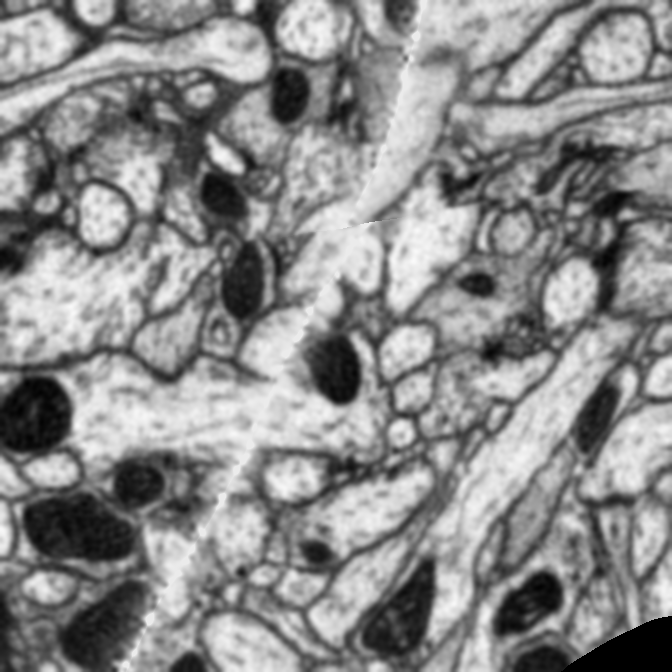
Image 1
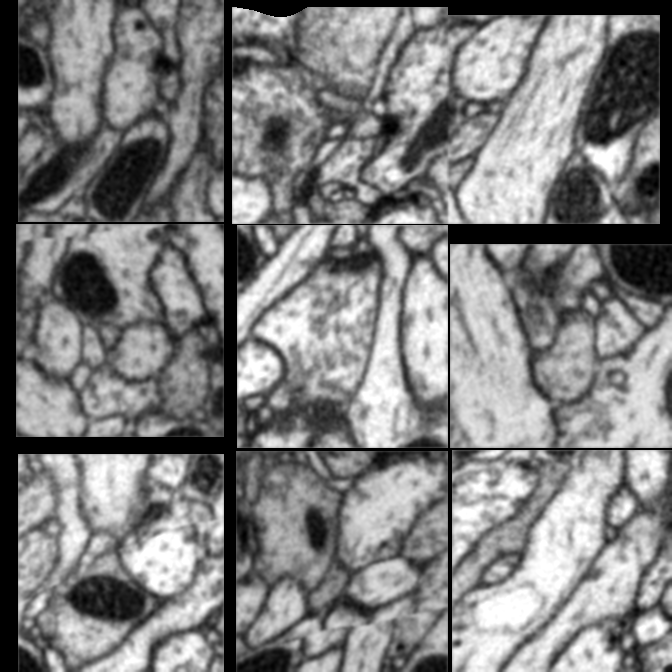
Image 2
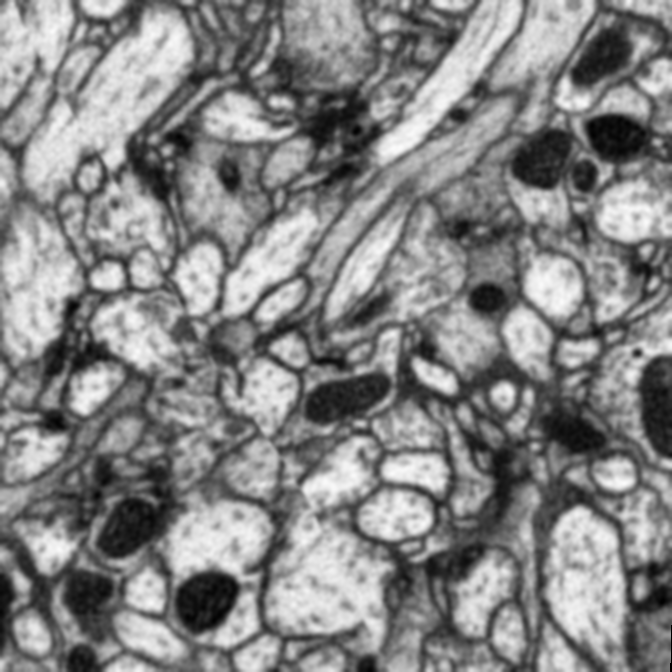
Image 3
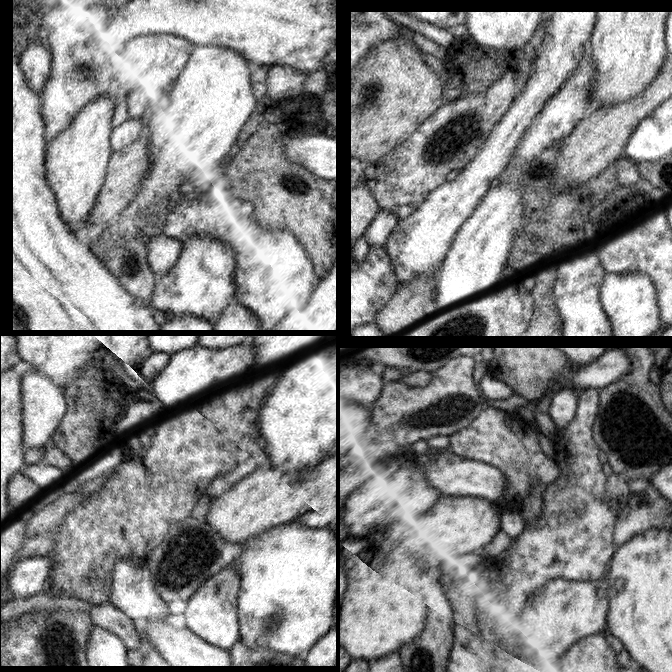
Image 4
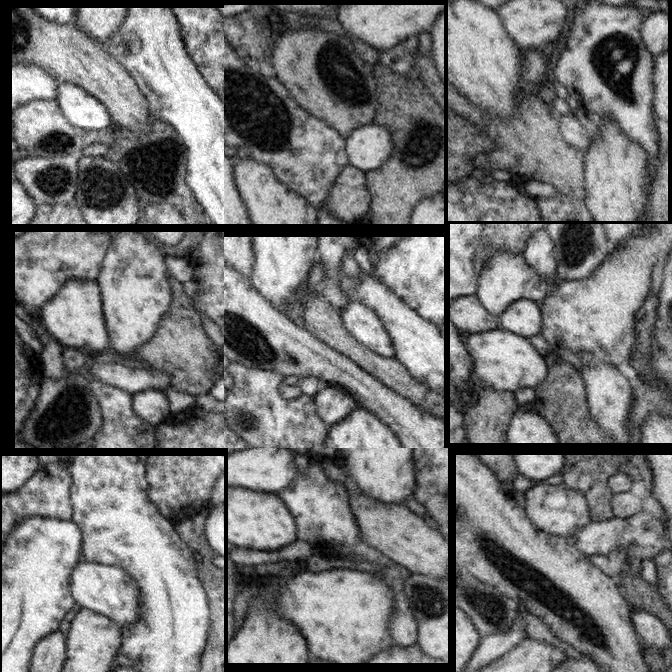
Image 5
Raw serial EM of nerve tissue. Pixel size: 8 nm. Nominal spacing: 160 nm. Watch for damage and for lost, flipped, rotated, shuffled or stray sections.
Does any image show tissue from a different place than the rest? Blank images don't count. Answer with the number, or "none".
none

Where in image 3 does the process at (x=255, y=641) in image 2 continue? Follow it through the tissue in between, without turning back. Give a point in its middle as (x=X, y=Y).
(x=196, y=278)

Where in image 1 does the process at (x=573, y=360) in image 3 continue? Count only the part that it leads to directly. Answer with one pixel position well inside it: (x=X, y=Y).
(x=244, y=0)

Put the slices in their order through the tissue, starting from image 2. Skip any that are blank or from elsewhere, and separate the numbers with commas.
2, 1, 3, 4, 5

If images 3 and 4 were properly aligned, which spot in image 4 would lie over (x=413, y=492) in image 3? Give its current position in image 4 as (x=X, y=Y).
(x=487, y=505)

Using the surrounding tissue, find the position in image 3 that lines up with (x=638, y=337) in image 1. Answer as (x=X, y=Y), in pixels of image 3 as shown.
(x=145, y=34)

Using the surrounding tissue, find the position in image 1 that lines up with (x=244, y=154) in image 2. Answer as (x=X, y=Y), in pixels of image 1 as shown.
(x=618, y=280)

